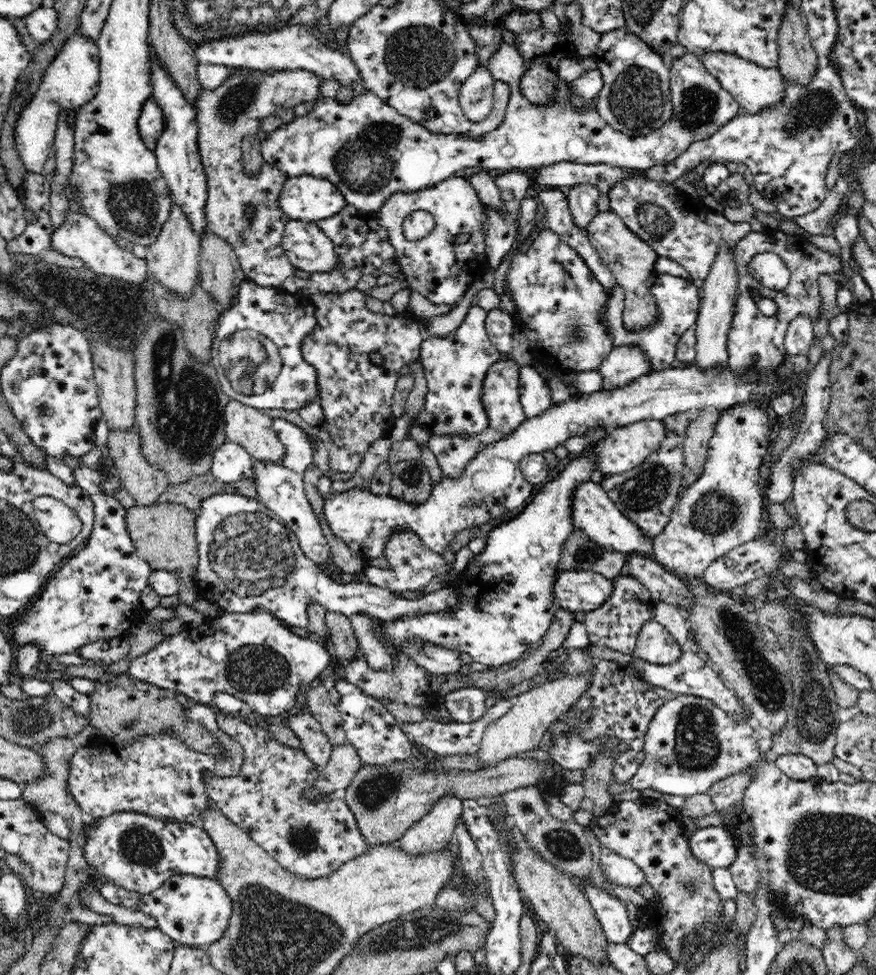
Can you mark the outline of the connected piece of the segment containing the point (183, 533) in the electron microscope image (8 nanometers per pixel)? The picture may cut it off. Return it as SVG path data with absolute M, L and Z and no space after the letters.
M154 503L150 506L134 505L127 508L128 534L134 541L134 546L141 557L151 566L152 571L167 571L176 576L180 589L196 591L194 580L197 576L198 564L198 541L196 541L196 511L176 503Z

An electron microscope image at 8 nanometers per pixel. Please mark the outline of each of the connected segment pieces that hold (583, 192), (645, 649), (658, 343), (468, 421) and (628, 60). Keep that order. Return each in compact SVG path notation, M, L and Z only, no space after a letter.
M576 184L575 187L569 187L565 191L573 222L582 231L582 234L586 234L588 224L599 212L597 202L601 192L591 184Z
M650 619L639 628L631 654L646 662L663 665L676 662L683 652L672 633L663 624Z
M656 270L648 277L647 288L656 301L656 308L660 313L657 319L648 325L648 328L640 329L640 332L632 332L632 329L627 329L624 324L624 289L618 284L607 292L609 302L605 308L604 324L608 325L609 332L612 333L612 345L615 348L620 345L640 345L644 349L645 356L651 360L653 365L651 372L660 372L660 370L676 365L678 341L684 332L687 332L697 322L702 301L700 292L692 284L691 279L672 276L668 273L658 273Z
M471 306L464 323L455 332L450 332L446 337L428 337L420 348L420 357L414 361L422 362L428 392L425 396L424 409L417 415L412 423L418 423L426 433L445 434L445 436L478 436L488 428L488 418L485 416L483 404L481 404L481 388L486 372L497 362L501 361L501 353L493 346L491 338L486 330L488 311Z
M625 28L606 32L597 44L594 59L604 80L595 107L612 128L635 137L660 128L665 120L671 119L669 67L646 41Z

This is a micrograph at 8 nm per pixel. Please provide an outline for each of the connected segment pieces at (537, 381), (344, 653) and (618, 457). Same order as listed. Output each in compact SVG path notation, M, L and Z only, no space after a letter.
M521 366L517 391L520 402L523 406L526 419L533 416L540 416L554 404L552 403L552 393L548 387L544 376L540 375L534 366Z
M327 611L326 625L330 629L327 642L335 658L341 662L349 662L359 658L360 645L358 645L358 639L349 617L341 612Z
M644 420L626 427L612 429L594 448L595 466L604 475L626 472L656 451L661 442L664 442L666 431L663 420Z

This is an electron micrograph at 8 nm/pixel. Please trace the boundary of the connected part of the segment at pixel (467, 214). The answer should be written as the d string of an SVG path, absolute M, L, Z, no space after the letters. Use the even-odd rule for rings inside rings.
M460 173L419 191L396 191L384 200L383 205L376 212L372 212L368 216L375 219L377 225L386 228L388 240L395 251L394 259L400 264L402 278L408 283L408 288L419 292L436 306L456 305L462 300L467 290L473 286L476 280L480 280L482 274L490 267L487 261L485 238L481 229L483 208L484 204L478 198L474 187L469 183L466 175ZM416 210L425 210L432 214L435 218L435 227L424 238L409 241L404 236L404 219ZM460 234L469 234L470 238L465 243L458 243L456 238Z

